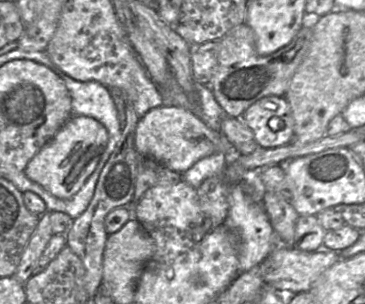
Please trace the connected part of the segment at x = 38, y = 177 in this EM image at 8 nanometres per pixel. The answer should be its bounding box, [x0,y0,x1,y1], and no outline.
[23,115,108,199]

